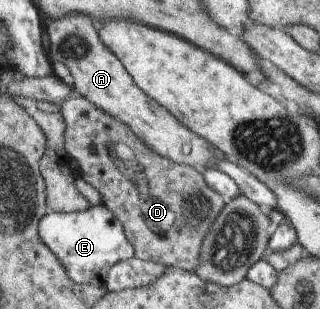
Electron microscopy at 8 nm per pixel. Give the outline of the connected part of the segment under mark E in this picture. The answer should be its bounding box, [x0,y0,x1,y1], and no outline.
[37,204,134,286]

